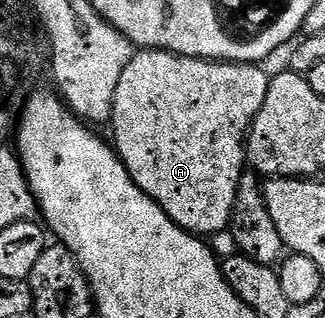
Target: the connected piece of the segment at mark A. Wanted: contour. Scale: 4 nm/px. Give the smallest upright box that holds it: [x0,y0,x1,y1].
[113,49,270,235]

